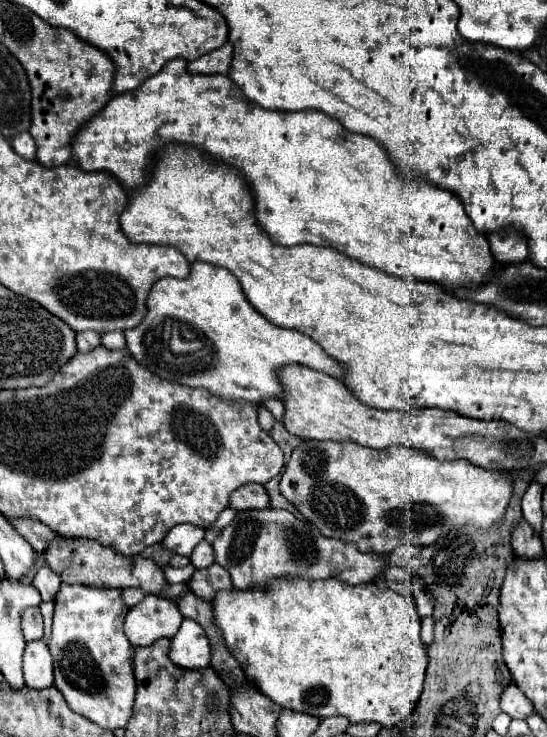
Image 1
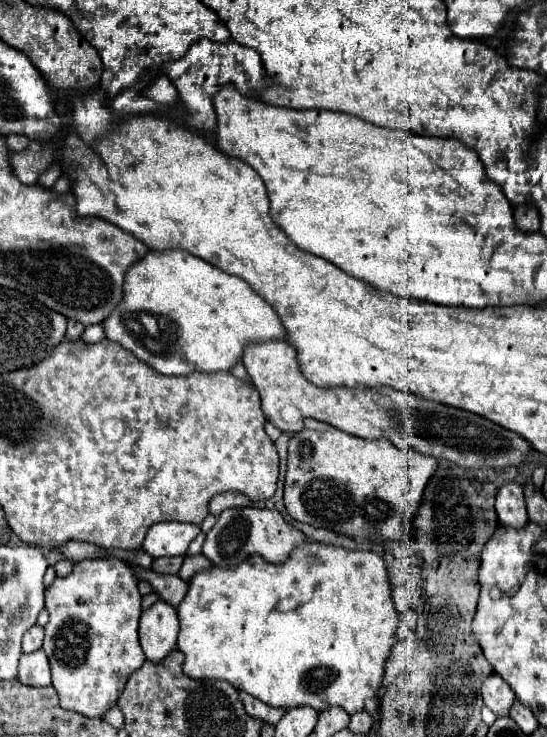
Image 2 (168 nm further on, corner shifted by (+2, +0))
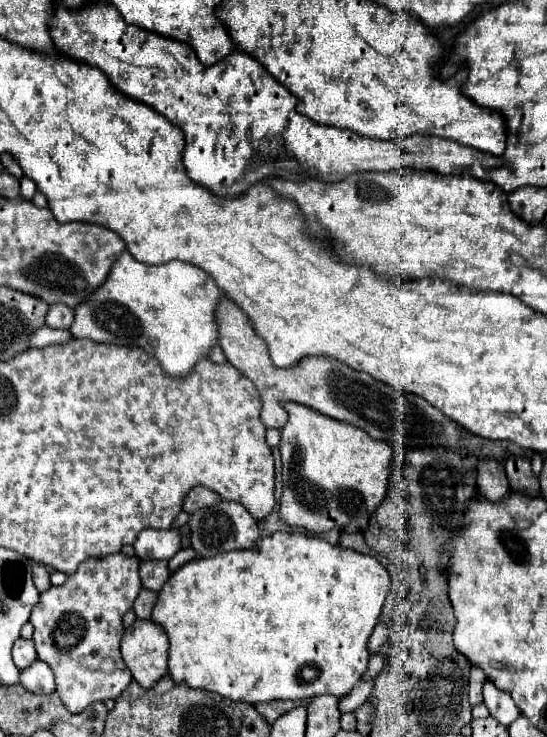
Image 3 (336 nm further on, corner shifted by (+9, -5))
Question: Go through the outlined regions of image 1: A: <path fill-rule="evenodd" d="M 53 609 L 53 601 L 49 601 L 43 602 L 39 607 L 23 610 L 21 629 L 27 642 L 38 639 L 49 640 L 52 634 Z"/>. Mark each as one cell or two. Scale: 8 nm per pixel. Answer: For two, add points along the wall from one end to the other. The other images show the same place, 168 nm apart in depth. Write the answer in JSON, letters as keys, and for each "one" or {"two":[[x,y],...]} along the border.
{"A":{"two":[[39,607],[42,617],[43,638]]}}

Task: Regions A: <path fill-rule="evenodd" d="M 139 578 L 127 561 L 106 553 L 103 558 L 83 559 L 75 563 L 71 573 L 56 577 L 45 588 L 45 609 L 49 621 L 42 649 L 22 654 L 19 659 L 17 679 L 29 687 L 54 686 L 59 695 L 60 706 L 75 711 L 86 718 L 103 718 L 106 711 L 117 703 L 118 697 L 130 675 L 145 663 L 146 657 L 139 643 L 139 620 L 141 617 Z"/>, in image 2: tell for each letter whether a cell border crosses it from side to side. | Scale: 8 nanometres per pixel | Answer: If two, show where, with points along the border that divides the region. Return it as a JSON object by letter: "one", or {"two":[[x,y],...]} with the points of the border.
{"A":{"two":[[42,648],[50,667],[52,685]]}}

